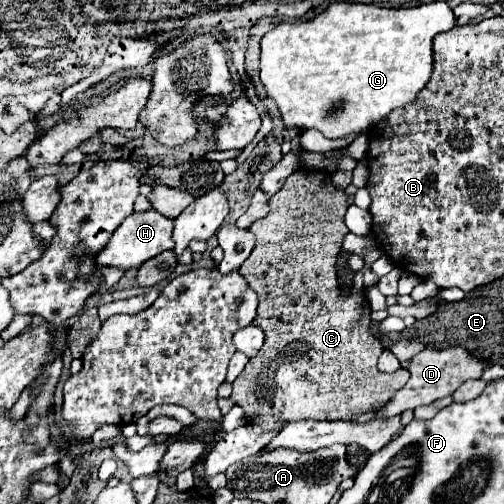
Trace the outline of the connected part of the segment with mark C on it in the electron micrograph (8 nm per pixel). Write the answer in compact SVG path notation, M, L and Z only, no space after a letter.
M300 169L298 173L294 173L290 179L286 179L284 187L272 195L270 199L270 213L266 219L262 221L256 221L250 231L256 235L256 247L252 251L252 255L242 263L240 267L240 273L242 277L248 281L248 285L256 291L258 295L258 315L254 319L254 325L262 327L264 333L266 333L266 341L260 349L260 353L256 357L252 357L246 365L246 369L240 373L240 377L232 383L234 385L234 391L232 391L232 399L236 401L236 405L240 405L244 411L246 411L246 417L248 417L248 423L252 425L262 425L264 429L272 429L276 423L288 423L288 421L302 421L302 419L326 419L326 421L336 421L336 419L352 419L356 415L362 415L362 413L368 413L368 411L374 411L374 409L382 409L382 405L386 405L386 401L390 401L390 397L400 389L404 387L404 383L408 381L410 373L405 368L400 368L394 373L383 373L378 371L376 367L376 361L378 357L382 355L384 347L382 347L382 341L370 331L371 319L370 314L372 309L365 303L366 297L364 297L364 291L360 293L348 293L344 295L342 289L340 289L340 283L338 283L338 273L336 273L336 261L340 257L340 251L342 251L342 241L348 233L348 227L344 225L344 215L346 215L346 209L348 209L348 195L334 187L332 185L332 179L330 179L330 173L328 171L310 171L310 169Z

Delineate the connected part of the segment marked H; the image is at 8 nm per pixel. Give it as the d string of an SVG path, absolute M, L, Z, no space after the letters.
M150 209L144 213L132 213L130 217L126 217L120 227L112 233L112 237L108 239L108 243L96 253L94 263L98 269L104 267L116 267L122 271L128 271L132 267L140 267L144 261L160 255L166 249L174 247L174 239L172 239L172 229L174 229L174 221L160 215L158 211Z

